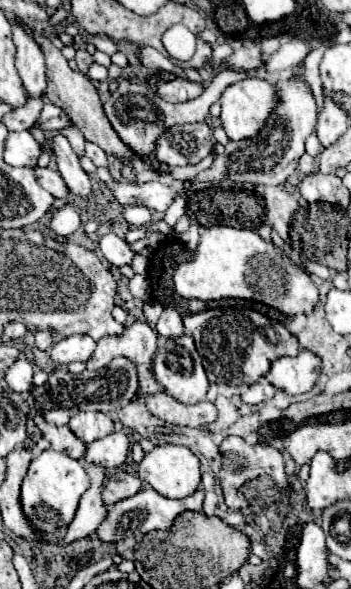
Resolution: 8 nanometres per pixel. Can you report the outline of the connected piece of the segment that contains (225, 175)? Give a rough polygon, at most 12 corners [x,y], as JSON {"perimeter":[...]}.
{"perimeter":[[298,76],[258,136],[198,172],[186,196],[230,182],[280,186],[316,130],[316,100]]}

